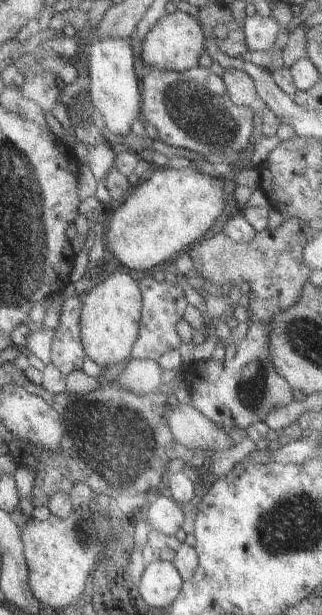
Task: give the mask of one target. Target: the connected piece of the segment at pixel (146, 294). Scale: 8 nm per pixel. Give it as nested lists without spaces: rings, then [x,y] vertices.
[[[146,276],[137,282],[141,291],[141,310],[139,311],[138,333],[130,350],[130,359],[157,359],[168,350],[180,349],[175,324],[181,320],[188,305],[184,292],[178,283],[156,282],[152,276]]]

